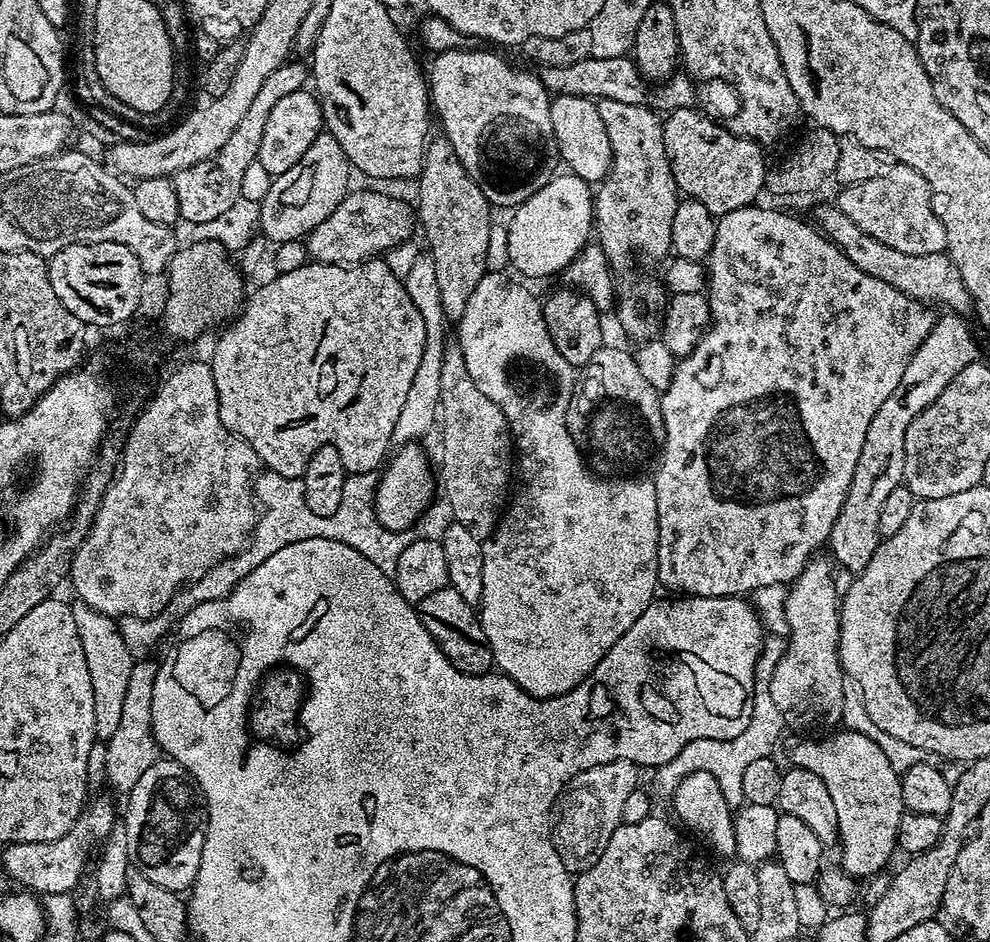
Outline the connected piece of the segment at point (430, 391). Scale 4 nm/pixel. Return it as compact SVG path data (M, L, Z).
M421 254L412 260L408 273L403 273L404 289L410 294L410 302L418 306L418 314L422 314L422 322L426 322L426 338L428 349L422 354L422 362L418 362L418 374L414 374L414 382L406 394L406 403L402 406L402 414L398 414L398 422L394 422L392 443L403 446L409 442L419 441L420 435L438 420L440 407L439 378L441 377L442 356L446 343L444 327L446 321L442 310L442 294L438 294L438 277L434 274L434 262L431 256Z

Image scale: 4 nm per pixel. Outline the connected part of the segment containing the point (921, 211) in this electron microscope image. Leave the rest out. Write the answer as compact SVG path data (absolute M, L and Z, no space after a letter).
M896 163L894 170L888 171L887 174L870 178L870 182L843 185L839 191L834 197L836 207L842 210L842 214L846 214L846 218L851 218L858 227L866 230L870 238L878 238L878 242L886 242L886 246L894 246L894 250L902 250L906 254L934 254L947 249L946 230L938 214L934 214L932 191L928 188L926 178L922 178L918 170Z

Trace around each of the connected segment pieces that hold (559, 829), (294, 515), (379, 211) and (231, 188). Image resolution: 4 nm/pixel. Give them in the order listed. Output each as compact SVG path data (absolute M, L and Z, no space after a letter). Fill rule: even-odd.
M629 760L606 762L578 774L560 791L552 814L552 841L568 872L579 874L590 870L590 866L602 858L606 842L610 842L614 830L622 822L622 805L641 783L636 772L639 772L637 765Z
M261 471L254 481L254 500L260 509L248 543L235 556L214 565L206 576L175 592L170 601L170 612L180 618L202 602L221 600L238 581L250 574L250 570L262 566L262 562L266 562L270 554L278 554L282 546L302 542L306 538L330 538L334 542L342 542L350 546L350 550L358 550L362 558L374 562L378 570L395 573L398 554L406 550L410 536L408 532L386 530L386 526L378 522L376 482L377 477L372 474L349 475L342 486L342 503L338 510L334 510L332 516L319 516L310 510L310 506L306 506L303 479L291 480L277 472Z
M349 191L343 202L306 237L308 252L313 261L317 264L361 264L363 260L383 257L384 252L391 248L396 248L399 244L404 244L412 236L412 231L417 231L418 220L414 215L414 208L411 203L399 200L396 196L387 196L384 192L356 192Z
M285 62L278 66L278 70L274 70L274 74L266 78L266 83L263 84L262 90L258 90L250 110L246 110L242 122L238 122L238 130L234 130L230 138L226 138L226 146L222 146L222 150L197 164L178 170L176 175L171 177L174 193L180 203L180 220L189 220L192 223L213 221L242 196L245 191L244 179L257 163L258 146L262 146L262 133L266 130L266 121L270 119L270 110L274 110L274 105L281 98L286 98L286 94L299 92L307 85L304 83L309 83L309 65L292 63Z

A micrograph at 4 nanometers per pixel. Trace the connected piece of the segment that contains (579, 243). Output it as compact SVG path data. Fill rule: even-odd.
M571 174L563 175L553 175L533 196L517 204L511 213L512 221L508 224L508 260L521 272L521 277L563 273L593 235L593 189L589 181Z

